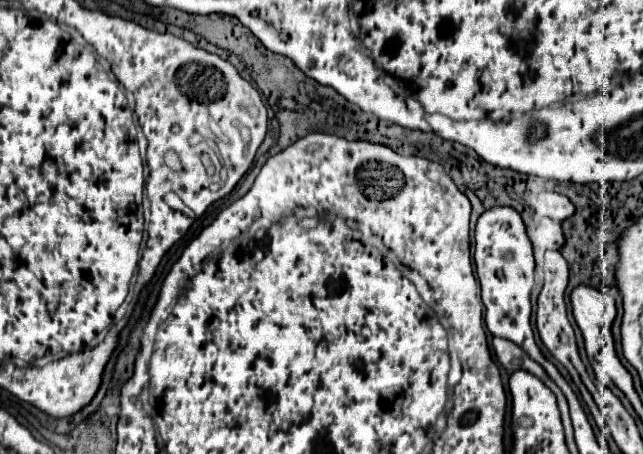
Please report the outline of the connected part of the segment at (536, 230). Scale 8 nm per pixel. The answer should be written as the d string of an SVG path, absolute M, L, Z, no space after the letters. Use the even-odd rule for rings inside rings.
M548 217L534 219L534 223L530 223L526 227L526 231L528 231L528 237L530 237L530 241L532 241L534 247L536 247L536 239L546 249L560 249L564 245L564 235L562 235L560 223L552 221Z

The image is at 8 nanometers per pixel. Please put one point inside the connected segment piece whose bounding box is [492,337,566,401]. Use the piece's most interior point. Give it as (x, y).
(509, 354)

